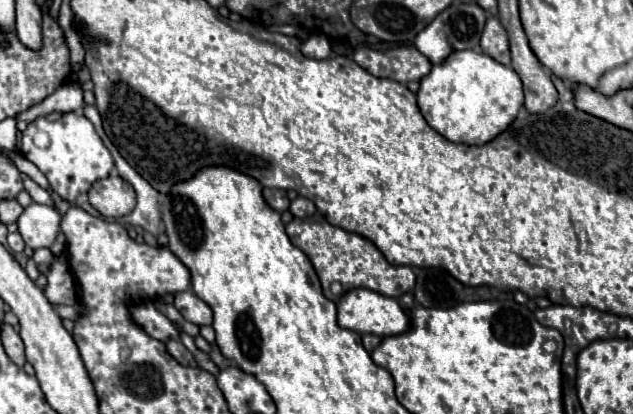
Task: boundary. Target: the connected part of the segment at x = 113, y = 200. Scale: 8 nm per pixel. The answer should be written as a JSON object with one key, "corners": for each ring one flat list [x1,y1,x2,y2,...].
{"corners":[[111,173,107,179,93,183,89,191,89,203,103,217,123,217,135,207,135,191,117,173]]}

